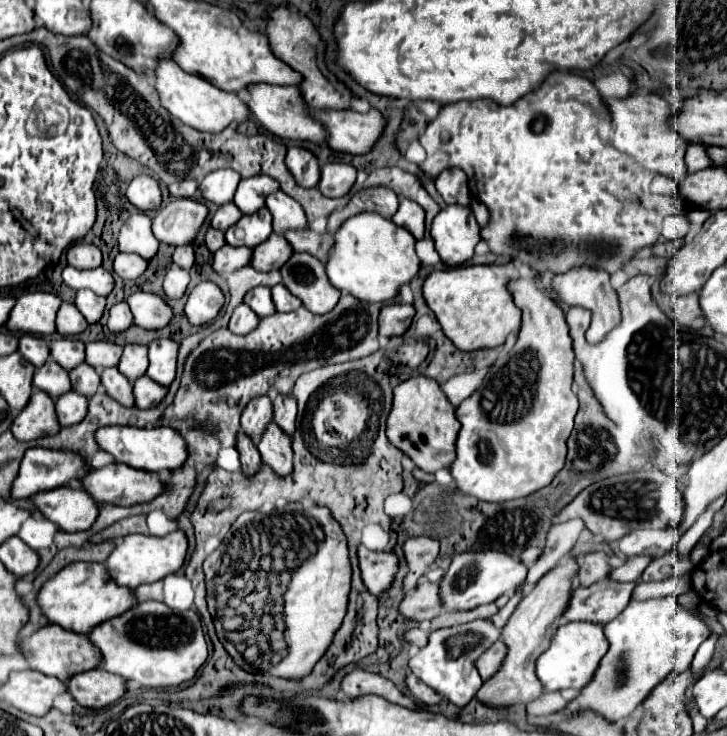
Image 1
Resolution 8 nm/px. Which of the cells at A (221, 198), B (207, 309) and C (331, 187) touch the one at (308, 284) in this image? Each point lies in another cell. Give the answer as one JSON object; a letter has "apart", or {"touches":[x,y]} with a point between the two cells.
{"A":"apart","B":"apart","C":"apart"}

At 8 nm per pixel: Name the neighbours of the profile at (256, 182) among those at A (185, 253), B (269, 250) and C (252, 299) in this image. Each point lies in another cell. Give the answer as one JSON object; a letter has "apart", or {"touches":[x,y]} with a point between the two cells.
{"A":"apart","B":"apart","C":"apart"}

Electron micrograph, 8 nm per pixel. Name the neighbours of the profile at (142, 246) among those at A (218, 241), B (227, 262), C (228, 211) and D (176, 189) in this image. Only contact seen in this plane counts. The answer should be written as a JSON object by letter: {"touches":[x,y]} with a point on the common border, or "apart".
{"A":"apart","B":"apart","C":"apart","D":"apart"}

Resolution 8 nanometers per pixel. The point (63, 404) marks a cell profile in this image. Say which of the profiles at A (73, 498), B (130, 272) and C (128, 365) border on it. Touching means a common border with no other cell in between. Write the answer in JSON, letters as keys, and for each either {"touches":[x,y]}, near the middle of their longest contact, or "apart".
{"A":"apart","B":"apart","C":"apart"}

